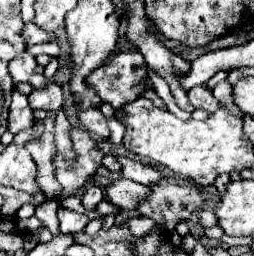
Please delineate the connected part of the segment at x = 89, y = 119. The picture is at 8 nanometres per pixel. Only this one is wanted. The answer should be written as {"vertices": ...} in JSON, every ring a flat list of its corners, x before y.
{"vertices":[[90,108,90,110,84,110,84,112,78,112,78,118,80,118,80,124,82,124,84,130,88,130,92,134,98,134,100,138,110,138,108,122,106,122,104,114,98,108]]}

